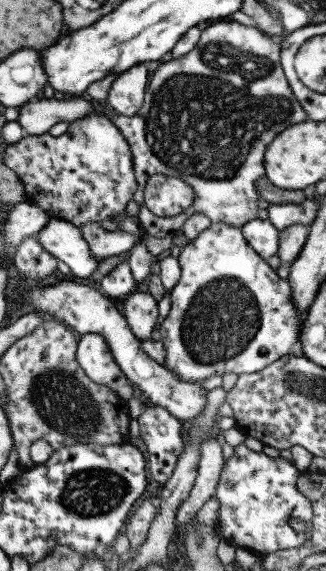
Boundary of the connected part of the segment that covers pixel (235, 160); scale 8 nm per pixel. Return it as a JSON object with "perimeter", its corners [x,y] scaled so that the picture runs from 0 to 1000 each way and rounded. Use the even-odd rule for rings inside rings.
{"perimeter":[[[706,33],[663,35],[660,39],[641,39],[617,46],[617,56],[610,68],[604,70],[595,84],[552,100],[534,100],[515,109],[503,109],[479,119],[460,144],[451,147],[448,161],[439,170],[439,182],[429,186],[420,200],[399,207],[371,207],[344,196],[340,189],[319,189],[316,203],[337,208],[337,212],[362,224],[368,236],[387,245],[399,268],[405,268],[405,291],[408,303],[414,308],[417,329],[411,331],[408,347],[402,349],[423,361],[423,373],[414,382],[423,385],[423,394],[433,401],[433,410],[451,410],[454,413],[472,413],[472,417],[509,417],[509,413],[531,413],[552,406],[558,392],[589,375],[626,375],[632,382],[644,385],[650,392],[681,391],[693,396],[739,398],[748,391],[764,385],[785,384],[791,373],[791,349],[794,342],[785,338],[785,327],[779,319],[810,308],[810,294],[804,294],[804,270],[816,263],[816,256],[834,249],[834,242],[865,231],[871,224],[887,224],[902,217],[939,212],[939,196],[926,193],[920,182],[908,177],[899,168],[893,156],[887,154],[883,144],[877,142],[874,131],[868,130],[865,119],[856,109],[859,95],[859,72],[831,63],[810,63],[798,60],[785,49],[748,46],[724,37]],[[491,305],[509,308],[540,310],[552,315],[571,317],[583,327],[589,327],[589,338],[595,338],[595,352],[589,359],[555,377],[537,380],[488,382],[463,375],[439,357],[439,333],[448,322],[448,313],[460,306]]]}

